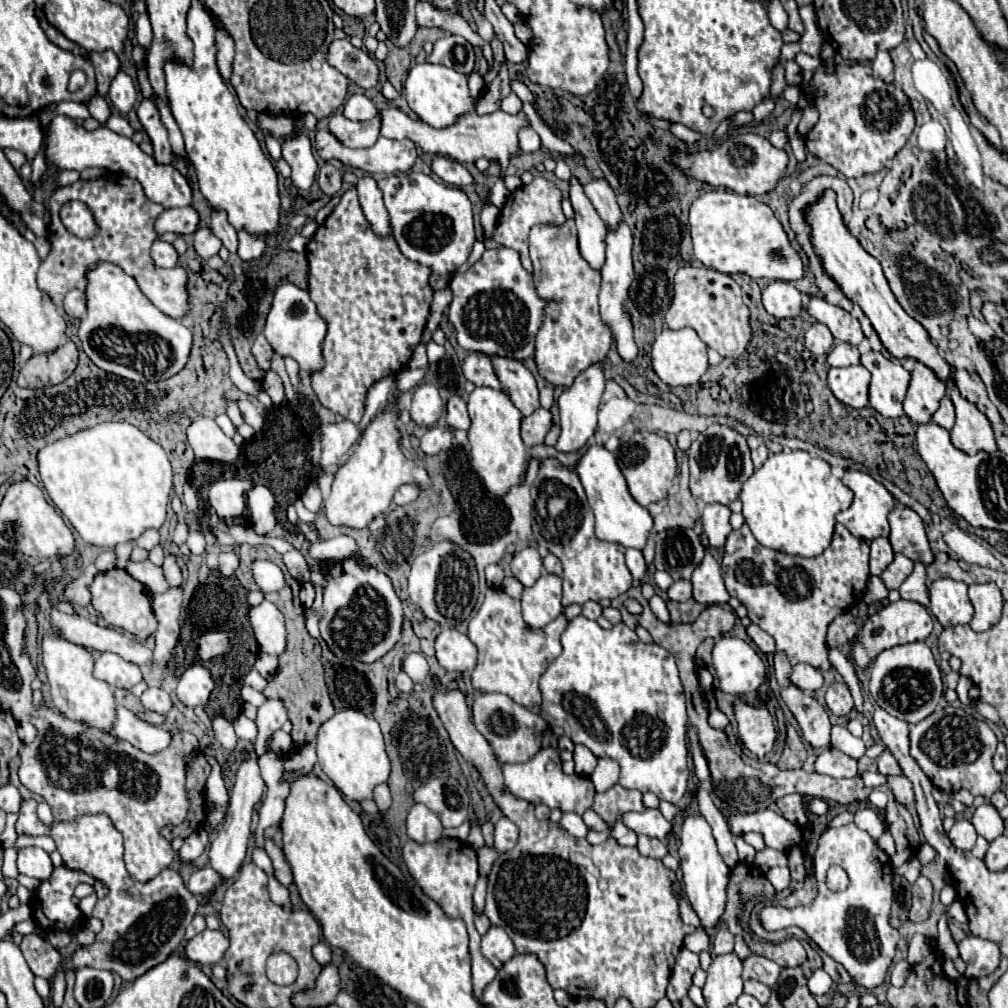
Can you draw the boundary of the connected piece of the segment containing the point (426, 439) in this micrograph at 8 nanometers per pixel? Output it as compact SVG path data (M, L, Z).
M447 425L431 427L421 439L421 449L425 455L439 455L441 451L449 451L451 447L453 447L453 433Z

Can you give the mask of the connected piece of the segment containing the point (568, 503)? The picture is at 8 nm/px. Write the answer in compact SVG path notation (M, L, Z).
M547 459L543 461L537 481L533 485L533 535L535 539L545 545L555 557L561 559L563 563L563 607L567 605L583 605L587 601L599 601L599 599L615 599L617 595L625 593L631 587L631 573L625 567L625 547L617 543L605 543L599 541L593 533L593 513L587 503L583 485L577 477L577 473L571 473L569 469L561 467L557 461Z

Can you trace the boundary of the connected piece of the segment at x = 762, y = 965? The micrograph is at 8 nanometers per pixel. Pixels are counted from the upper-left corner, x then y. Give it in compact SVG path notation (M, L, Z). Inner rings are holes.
M751 955L743 961L743 979L757 979L765 985L775 985L777 977L781 973L781 967L775 965L775 961L759 955Z

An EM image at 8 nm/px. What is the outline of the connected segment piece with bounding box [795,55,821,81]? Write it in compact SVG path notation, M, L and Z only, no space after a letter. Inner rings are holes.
M797 55L795 57L795 61L797 61L797 65L803 69L803 75L805 75L805 81L809 81L811 79L811 75L813 75L813 71L821 65L821 61L819 59L815 59L815 57L811 57L811 55Z

